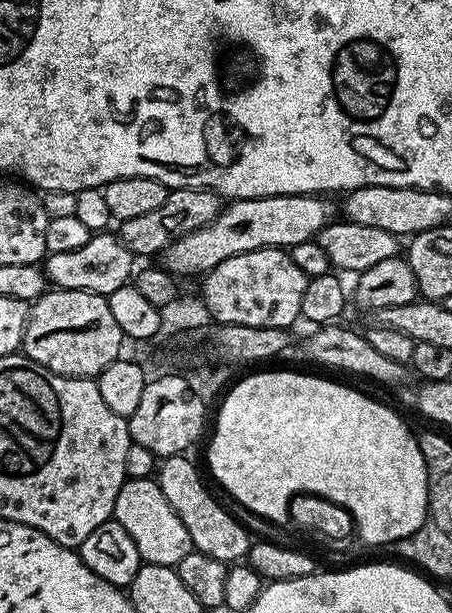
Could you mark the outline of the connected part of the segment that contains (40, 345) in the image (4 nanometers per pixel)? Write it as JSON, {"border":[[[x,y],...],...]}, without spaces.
{"border":[[[50,288],[45,294],[35,298],[31,305],[21,349],[27,358],[57,374],[69,378],[94,378],[123,353],[122,342],[124,343],[124,335],[120,324],[116,324],[115,318],[112,317],[112,308],[108,308],[103,295],[83,290]]]}

